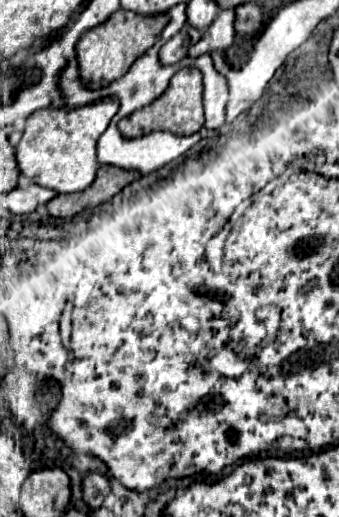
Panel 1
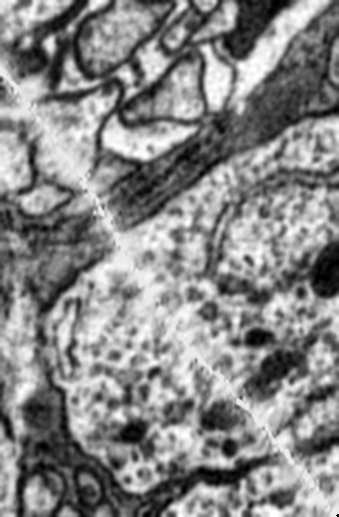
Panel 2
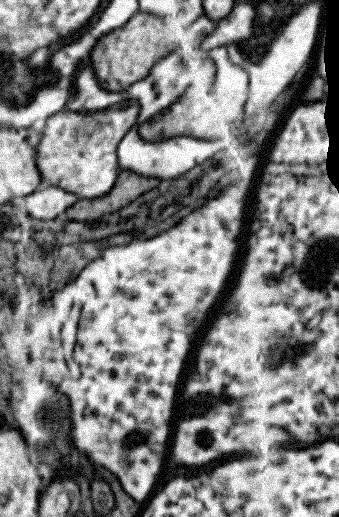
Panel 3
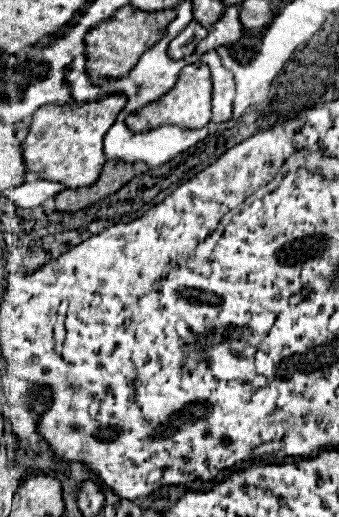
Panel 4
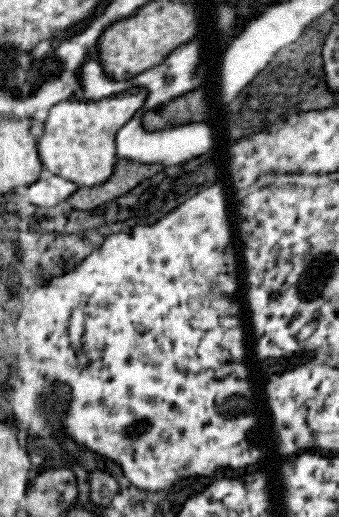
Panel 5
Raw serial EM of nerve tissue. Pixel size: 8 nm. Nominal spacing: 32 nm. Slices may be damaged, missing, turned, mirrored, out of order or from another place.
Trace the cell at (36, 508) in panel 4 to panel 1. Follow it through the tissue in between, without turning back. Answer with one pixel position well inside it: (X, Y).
(45, 497)

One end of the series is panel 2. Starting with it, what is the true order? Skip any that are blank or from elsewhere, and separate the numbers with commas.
2, 3, 5, 1, 4

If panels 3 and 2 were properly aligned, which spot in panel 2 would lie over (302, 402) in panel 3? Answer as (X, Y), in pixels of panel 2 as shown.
(308, 405)

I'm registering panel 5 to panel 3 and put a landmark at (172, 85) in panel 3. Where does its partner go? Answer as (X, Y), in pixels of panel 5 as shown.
(193, 70)

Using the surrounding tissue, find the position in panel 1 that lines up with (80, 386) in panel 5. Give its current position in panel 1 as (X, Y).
(69, 384)

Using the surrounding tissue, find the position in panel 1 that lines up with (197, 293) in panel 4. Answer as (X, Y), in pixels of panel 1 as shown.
(204, 288)

